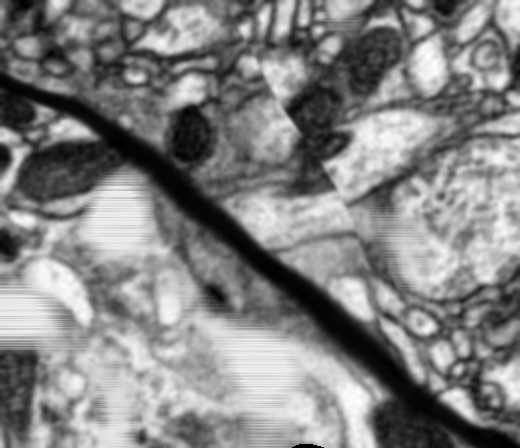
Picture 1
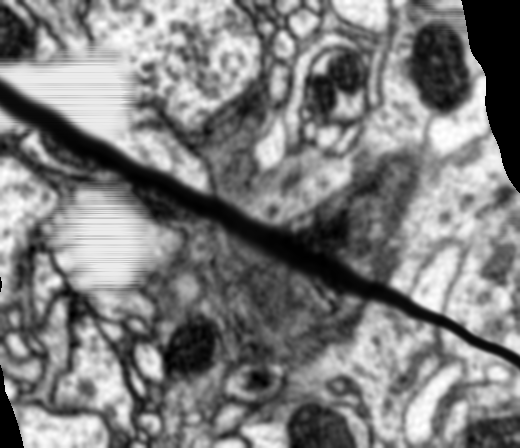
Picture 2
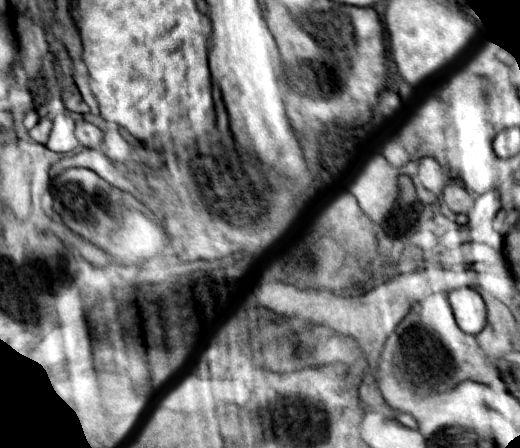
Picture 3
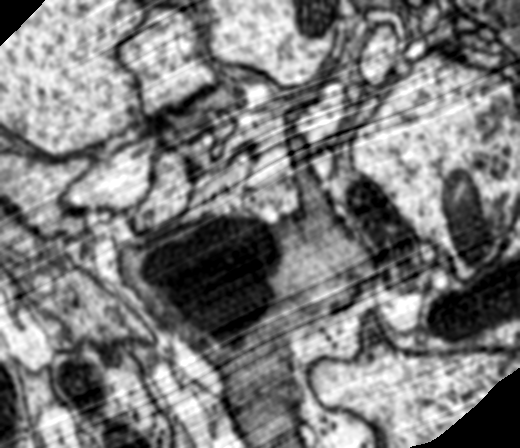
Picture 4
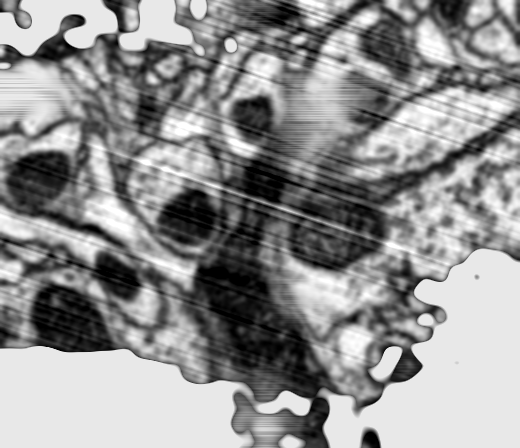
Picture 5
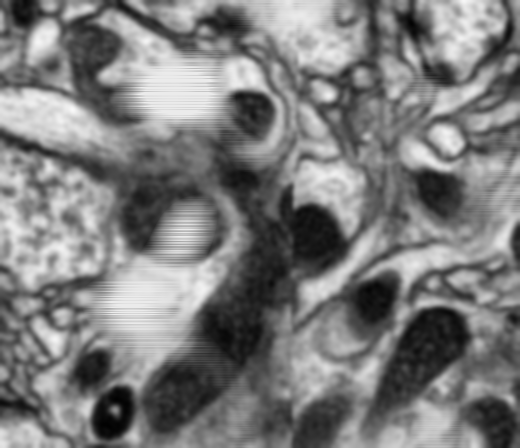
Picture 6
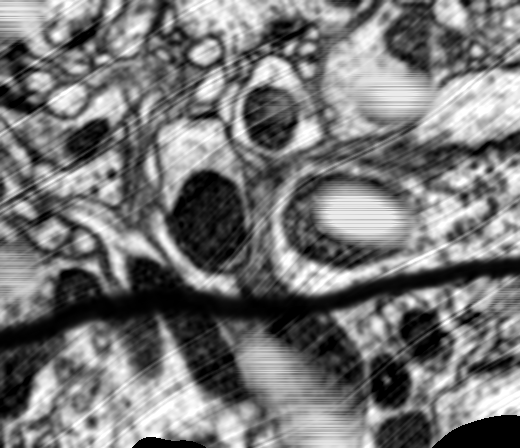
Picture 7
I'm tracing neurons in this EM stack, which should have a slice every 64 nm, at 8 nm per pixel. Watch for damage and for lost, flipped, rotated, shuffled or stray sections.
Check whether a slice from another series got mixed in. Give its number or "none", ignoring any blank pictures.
4

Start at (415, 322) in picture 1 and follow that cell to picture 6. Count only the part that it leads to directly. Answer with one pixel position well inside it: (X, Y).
(62, 317)

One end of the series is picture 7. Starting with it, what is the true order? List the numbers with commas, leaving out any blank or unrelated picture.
7, 6, 5, 3, 2, 1

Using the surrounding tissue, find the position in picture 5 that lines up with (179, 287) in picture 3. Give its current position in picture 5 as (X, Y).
(297, 347)

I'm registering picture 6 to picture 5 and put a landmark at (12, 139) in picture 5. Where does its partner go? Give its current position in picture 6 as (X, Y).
(470, 160)

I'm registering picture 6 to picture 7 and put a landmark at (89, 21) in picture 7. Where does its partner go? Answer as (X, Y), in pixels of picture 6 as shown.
(432, 64)

